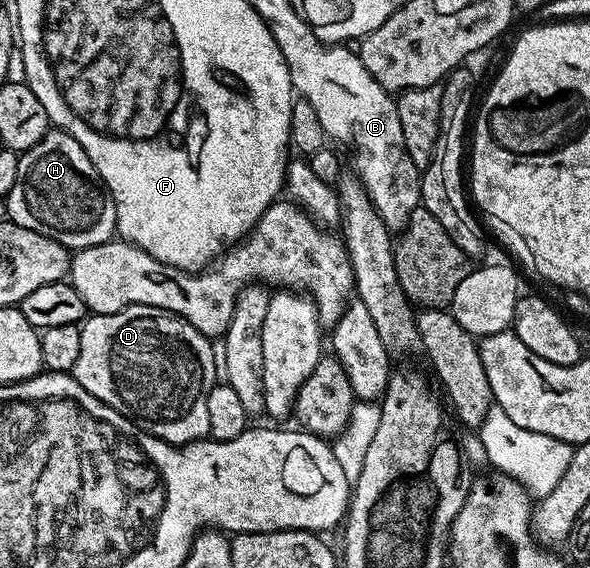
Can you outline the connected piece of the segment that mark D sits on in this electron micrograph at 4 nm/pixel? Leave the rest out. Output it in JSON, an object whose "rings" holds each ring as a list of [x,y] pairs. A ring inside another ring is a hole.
{"rings":[[[141,304],[126,306],[114,314],[89,315],[80,324],[80,333],[82,346],[78,349],[78,362],[71,375],[82,390],[94,394],[94,398],[106,402],[106,406],[124,416],[132,417],[168,444],[188,446],[208,436],[210,413],[206,398],[210,398],[210,390],[218,383],[218,352],[212,349],[213,341],[209,337],[194,330],[190,322],[173,312]]]}

